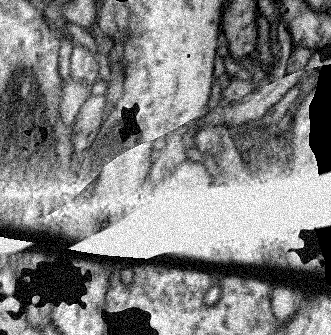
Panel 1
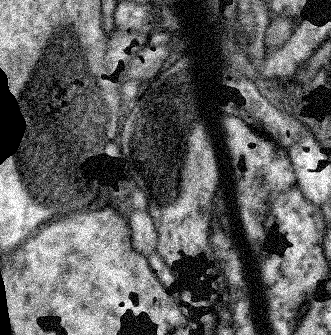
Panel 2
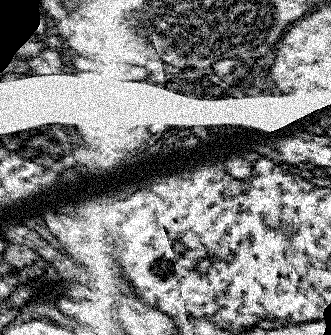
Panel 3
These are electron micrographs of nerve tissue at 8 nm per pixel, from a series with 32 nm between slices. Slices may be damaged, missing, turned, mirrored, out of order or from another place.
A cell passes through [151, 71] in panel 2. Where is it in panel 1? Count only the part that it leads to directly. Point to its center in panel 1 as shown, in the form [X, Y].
[89, 118]

